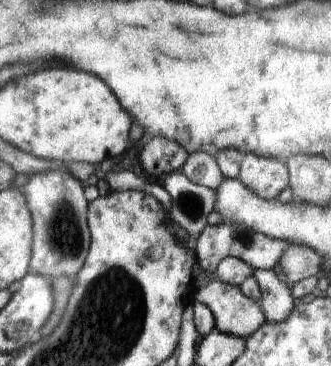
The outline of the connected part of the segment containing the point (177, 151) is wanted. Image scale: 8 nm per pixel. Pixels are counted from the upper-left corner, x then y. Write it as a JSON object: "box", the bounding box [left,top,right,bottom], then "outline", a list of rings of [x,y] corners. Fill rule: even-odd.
{"box":[139,137,188,181],"outline":[[[153,137],[144,146],[139,163],[150,179],[161,181],[168,174],[179,171],[188,156],[188,152],[178,142]]]}

